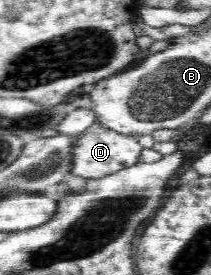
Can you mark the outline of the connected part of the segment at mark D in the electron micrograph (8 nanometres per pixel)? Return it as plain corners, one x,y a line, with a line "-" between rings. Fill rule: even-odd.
96,119
96,123
88,127
84,133
80,134
80,137
76,139
76,143
73,144
71,168
69,169
70,175
78,175
78,177
84,177
87,179
100,179
105,175
110,175
115,171
130,167
140,161
141,152
143,151
142,145
139,143
138,137
134,135
123,135
117,133
108,127
105,127
100,120

